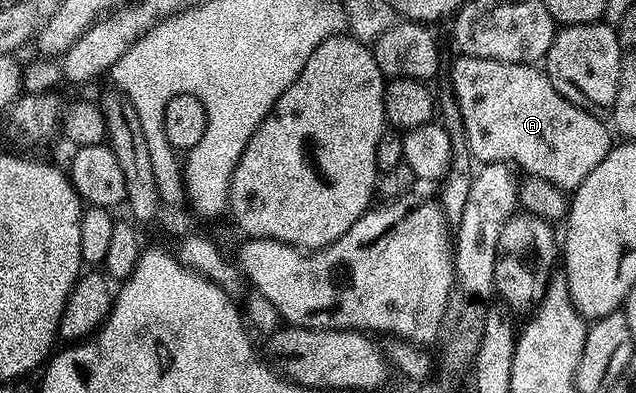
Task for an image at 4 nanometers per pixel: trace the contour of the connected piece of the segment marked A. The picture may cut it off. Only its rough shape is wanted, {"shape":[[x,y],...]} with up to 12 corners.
{"shape":[[462,54],[449,71],[468,154],[572,193],[606,120],[540,66]]}

